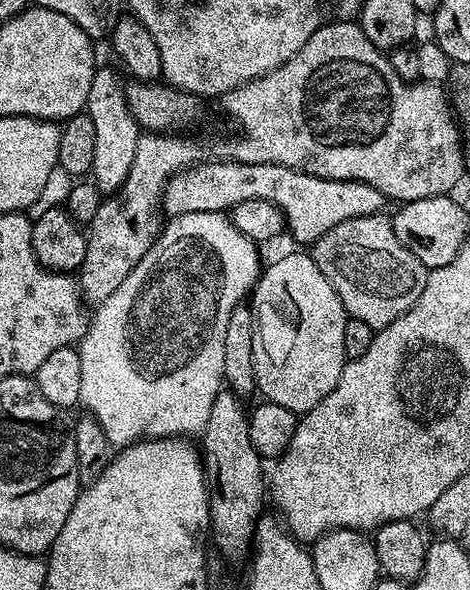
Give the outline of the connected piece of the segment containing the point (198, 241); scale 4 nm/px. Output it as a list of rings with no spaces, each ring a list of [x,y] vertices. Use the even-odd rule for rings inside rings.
[[[223,211],[214,213],[182,213],[171,216],[161,226],[160,236],[156,243],[150,245],[150,249],[138,265],[106,297],[104,303],[99,304],[91,312],[86,333],[81,337],[78,350],[82,357],[82,389],[80,390],[80,403],[85,407],[87,414],[98,421],[106,433],[106,437],[112,442],[113,448],[123,449],[134,442],[146,439],[171,439],[173,437],[199,436],[206,429],[206,421],[210,421],[210,405],[214,405],[214,397],[222,389],[224,383],[224,370],[222,369],[222,344],[226,338],[226,324],[230,322],[230,313],[239,303],[255,288],[257,279],[260,278],[262,262],[257,244],[247,239],[231,221],[231,218]]]

